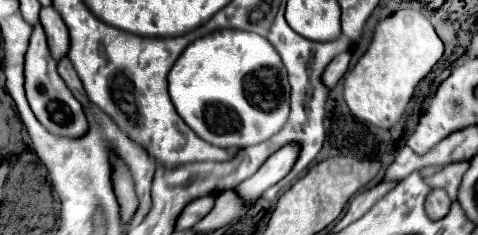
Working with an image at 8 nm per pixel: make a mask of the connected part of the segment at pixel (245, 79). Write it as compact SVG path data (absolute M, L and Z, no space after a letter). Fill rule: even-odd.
M217 30L185 48L169 72L169 94L177 114L205 142L223 148L245 148L269 140L289 116L289 82L285 66L267 38L243 30Z

